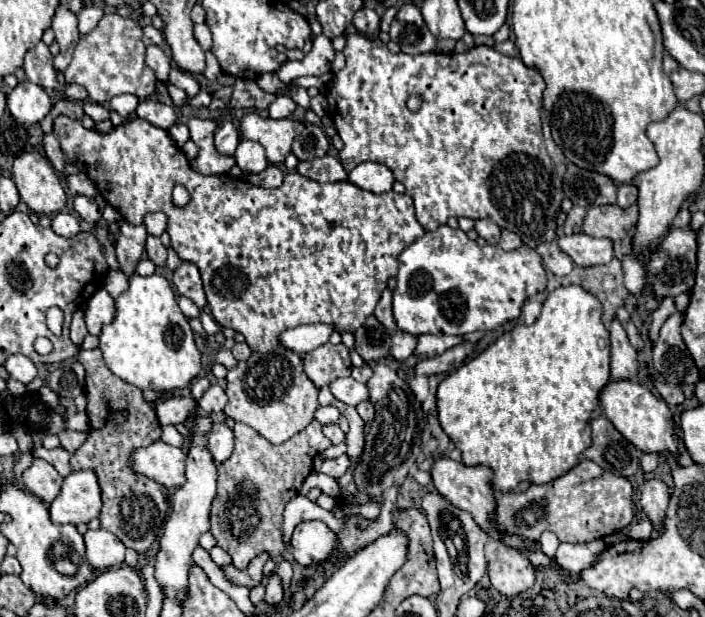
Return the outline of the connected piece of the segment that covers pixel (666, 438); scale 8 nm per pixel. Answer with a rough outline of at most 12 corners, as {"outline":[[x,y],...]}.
{"outline":[[629,379],[599,393],[605,417],[637,449],[677,453],[673,415]]}

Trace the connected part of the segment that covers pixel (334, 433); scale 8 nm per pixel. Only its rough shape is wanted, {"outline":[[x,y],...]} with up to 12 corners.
{"outline":[[325,425],[323,433],[335,445],[345,439],[339,425]]}

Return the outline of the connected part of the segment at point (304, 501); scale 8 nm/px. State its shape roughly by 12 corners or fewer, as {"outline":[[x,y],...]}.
{"outline":[[303,495],[285,507],[283,541],[289,547],[291,533],[301,521],[323,521],[339,531],[343,521]]}

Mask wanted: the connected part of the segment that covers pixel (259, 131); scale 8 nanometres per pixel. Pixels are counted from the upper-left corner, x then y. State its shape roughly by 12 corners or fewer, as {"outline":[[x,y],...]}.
{"outline":[[251,111],[241,117],[243,139],[265,147],[267,161],[281,165],[303,123],[269,119]]}

